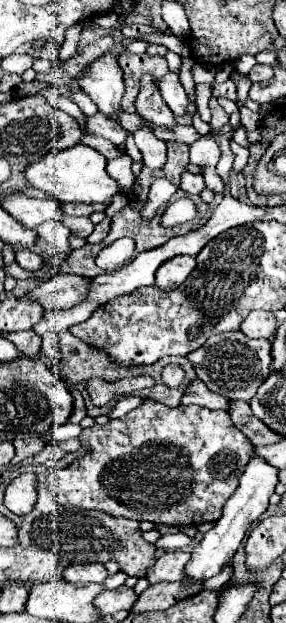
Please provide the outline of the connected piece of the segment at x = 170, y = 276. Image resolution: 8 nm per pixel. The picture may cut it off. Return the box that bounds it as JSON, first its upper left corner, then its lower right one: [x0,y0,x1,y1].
[155,256,195,292]

